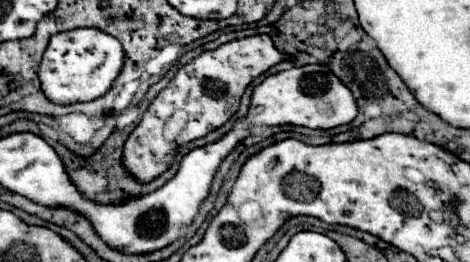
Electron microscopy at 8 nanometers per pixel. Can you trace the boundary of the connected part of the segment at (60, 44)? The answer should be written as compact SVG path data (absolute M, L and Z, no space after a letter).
M75 28L69 32L55 34L43 54L39 80L45 96L57 104L87 102L103 96L121 72L123 48L117 38L97 28Z

